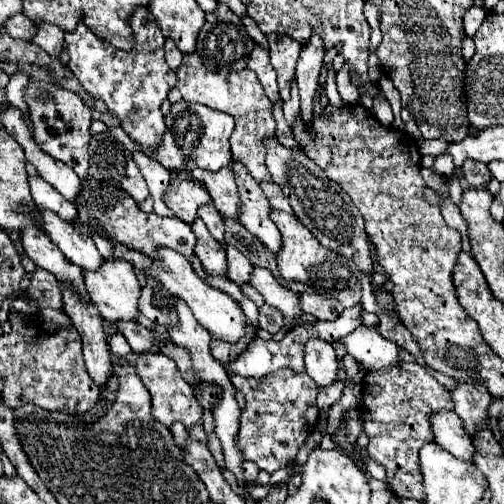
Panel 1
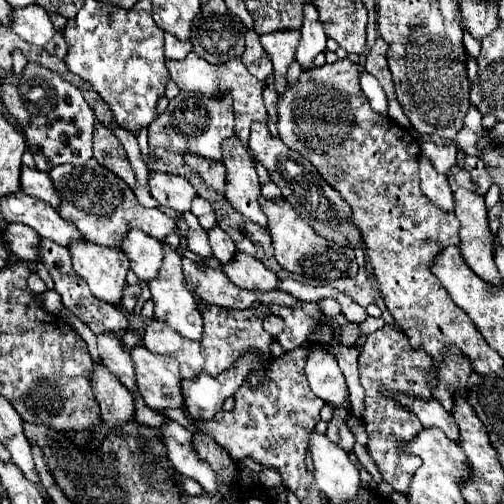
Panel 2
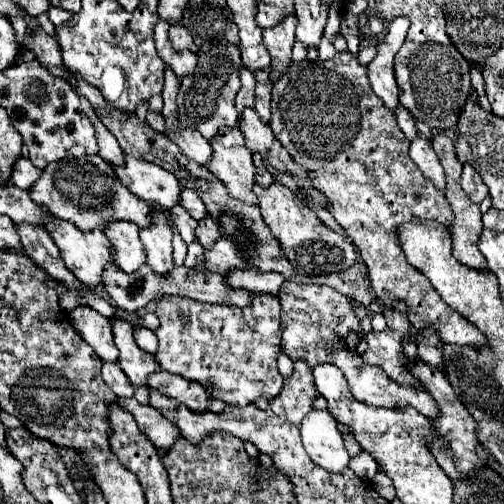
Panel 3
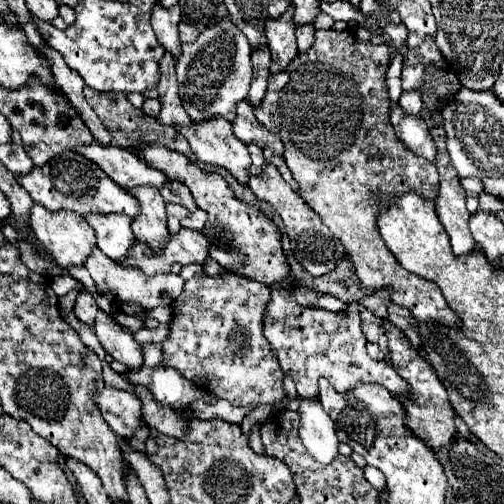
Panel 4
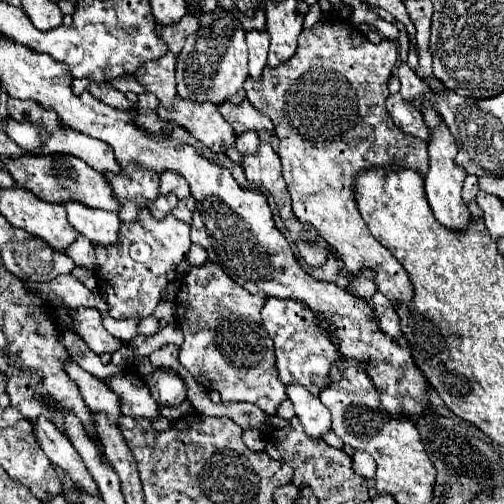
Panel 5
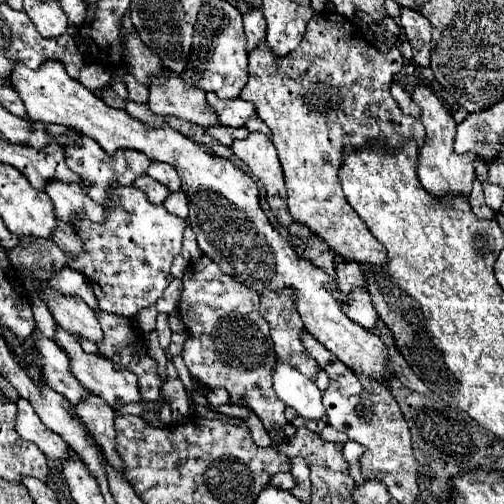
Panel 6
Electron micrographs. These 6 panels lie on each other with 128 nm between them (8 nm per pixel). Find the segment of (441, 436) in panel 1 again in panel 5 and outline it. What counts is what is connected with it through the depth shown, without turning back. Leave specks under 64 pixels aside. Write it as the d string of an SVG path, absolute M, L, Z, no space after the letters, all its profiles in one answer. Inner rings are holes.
M272 296L262 308L262 324L268 336L274 340L276 368L284 384L300 384L310 394L318 394L330 386L330 370L342 360L338 344L332 336L336 328L330 324L330 320L318 320L310 308L296 300L282 300Z

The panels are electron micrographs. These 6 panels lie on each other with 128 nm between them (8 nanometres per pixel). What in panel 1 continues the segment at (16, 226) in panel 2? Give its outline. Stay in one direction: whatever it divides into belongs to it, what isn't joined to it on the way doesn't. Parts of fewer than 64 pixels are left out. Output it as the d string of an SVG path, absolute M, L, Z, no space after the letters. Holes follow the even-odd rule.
M29 226L20 233L20 241L26 256L40 268L48 270L50 274L56 276L60 292L62 292L62 304L64 304L64 312L72 318L74 328L78 330L78 334L82 336L82 344L84 344L84 362L88 368L88 374L92 376L92 380L96 380L100 386L106 384L108 376L110 376L110 350L108 350L108 340L106 340L106 332L104 332L104 320L100 320L100 312L96 312L96 306L92 304L88 290L86 290L86 282L84 282L84 272L80 266L72 264L62 252L60 248L56 248L56 244L48 238L48 236L36 226Z

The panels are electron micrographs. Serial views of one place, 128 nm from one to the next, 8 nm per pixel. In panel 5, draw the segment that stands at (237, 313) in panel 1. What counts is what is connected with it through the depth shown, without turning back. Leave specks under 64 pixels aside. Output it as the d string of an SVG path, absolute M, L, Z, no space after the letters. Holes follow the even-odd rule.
M68 202L64 204L68 212L68 220L72 226L86 236L92 244L96 246L116 246L120 244L120 218L116 212L106 212L106 210L92 210L84 208L84 204Z

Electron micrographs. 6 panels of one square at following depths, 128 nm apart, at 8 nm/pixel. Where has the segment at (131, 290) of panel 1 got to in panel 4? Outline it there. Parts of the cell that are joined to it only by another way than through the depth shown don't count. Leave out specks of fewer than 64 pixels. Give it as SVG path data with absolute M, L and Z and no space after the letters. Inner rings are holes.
M36 204L30 216L30 230L40 240L40 244L50 252L50 256L60 268L84 266L88 256L96 248L96 234L88 226L88 222L76 216L74 212L48 212L44 206Z

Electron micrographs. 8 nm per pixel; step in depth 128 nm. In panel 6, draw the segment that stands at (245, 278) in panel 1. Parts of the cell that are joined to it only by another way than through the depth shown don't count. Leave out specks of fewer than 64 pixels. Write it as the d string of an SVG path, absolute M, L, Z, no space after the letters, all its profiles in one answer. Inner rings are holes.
M172 192L168 196L168 200L164 202L164 208L180 218L186 218L188 216L188 200L186 200L186 194L184 192Z

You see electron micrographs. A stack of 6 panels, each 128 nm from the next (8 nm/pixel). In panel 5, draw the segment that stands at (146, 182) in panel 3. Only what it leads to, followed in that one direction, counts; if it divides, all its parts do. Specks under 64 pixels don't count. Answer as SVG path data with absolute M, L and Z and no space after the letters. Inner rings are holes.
M60 130L54 132L52 136L48 136L44 140L42 146L44 154L72 154L82 158L84 162L88 162L94 170L98 172L110 172L110 174L122 174L122 166L116 162L114 152L108 144L104 144L102 140L84 136L80 132L74 130Z

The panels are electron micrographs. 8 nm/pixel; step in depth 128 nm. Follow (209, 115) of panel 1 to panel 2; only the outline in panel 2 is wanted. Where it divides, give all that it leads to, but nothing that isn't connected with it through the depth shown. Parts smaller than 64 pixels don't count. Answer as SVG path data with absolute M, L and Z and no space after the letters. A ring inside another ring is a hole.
M180 92L170 100L170 106L160 114L148 130L148 148L176 150L180 154L196 154L212 162L222 162L222 142L232 136L234 112L230 100L208 100L206 96L196 96L194 92Z

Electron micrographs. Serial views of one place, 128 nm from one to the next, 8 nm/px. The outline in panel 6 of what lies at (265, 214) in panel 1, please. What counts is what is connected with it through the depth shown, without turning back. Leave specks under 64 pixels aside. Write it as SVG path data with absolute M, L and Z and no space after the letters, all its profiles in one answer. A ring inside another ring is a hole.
M166 76L164 84L150 88L148 106L158 116L176 116L198 124L202 130L220 126L216 110L208 104L206 92L180 84L180 78Z

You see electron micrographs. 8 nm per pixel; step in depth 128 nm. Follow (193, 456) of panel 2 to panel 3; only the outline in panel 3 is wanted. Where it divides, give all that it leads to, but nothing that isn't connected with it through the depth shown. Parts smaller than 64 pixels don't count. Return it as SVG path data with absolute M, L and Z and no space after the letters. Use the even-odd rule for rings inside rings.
M120 398L120 404L124 404L124 408L132 412L132 416L136 416L140 430L144 430L144 434L148 436L148 440L152 440L156 448L168 452L174 446L174 442L182 436L178 426L166 420L162 414L158 414L156 408L144 406L136 398Z

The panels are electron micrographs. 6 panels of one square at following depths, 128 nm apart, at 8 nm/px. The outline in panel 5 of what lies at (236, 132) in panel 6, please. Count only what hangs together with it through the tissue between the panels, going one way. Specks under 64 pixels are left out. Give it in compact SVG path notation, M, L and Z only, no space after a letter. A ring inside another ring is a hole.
M244 132L244 134L240 134L238 138L236 138L236 148L230 148L228 150L228 156L236 162L236 164L240 164L240 156L244 156L244 152L248 154L254 154L256 150L258 150L258 144L260 144L260 140L258 140L258 134L256 132Z

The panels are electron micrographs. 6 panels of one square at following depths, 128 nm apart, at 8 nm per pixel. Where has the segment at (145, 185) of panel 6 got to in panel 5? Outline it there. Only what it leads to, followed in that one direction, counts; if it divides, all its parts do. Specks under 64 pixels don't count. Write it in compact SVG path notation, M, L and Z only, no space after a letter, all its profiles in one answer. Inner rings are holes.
M158 196L156 202L150 204L150 212L152 212L154 218L162 220L162 218L166 218L168 214L172 214L172 210L176 208L178 202L180 202L180 200L176 200L176 196Z

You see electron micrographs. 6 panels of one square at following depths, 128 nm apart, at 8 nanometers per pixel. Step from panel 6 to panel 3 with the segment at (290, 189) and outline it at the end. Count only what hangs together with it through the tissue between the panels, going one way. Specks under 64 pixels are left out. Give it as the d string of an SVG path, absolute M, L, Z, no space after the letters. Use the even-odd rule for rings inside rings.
M350 52L336 54L332 60L304 60L300 64L292 64L288 72L280 78L280 84L274 84L270 128L280 140L280 144L290 152L290 156L308 170L312 184L320 192L324 192L324 196L332 204L330 214L338 220L340 226L344 226L368 266L368 276L376 298L388 308L394 308L396 302L404 302L408 308L408 320L414 324L414 328L424 330L430 324L438 330L440 338L446 344L472 346L476 350L484 348L486 336L440 298L440 294L432 288L430 280L424 278L422 272L416 270L412 264L408 264L406 254L400 246L398 228L402 224L410 220L434 220L450 228L454 224L454 212L446 196L438 192L412 162L408 154L410 140L398 128L396 116L372 92L366 66L360 66L358 58Z

